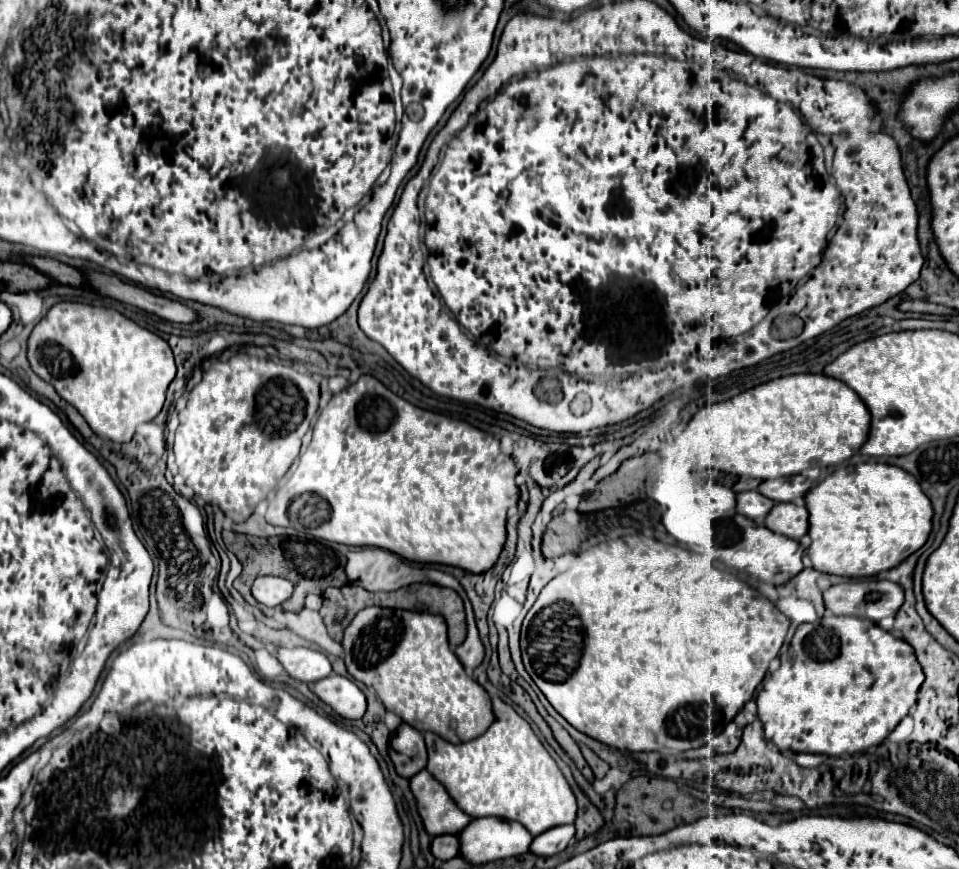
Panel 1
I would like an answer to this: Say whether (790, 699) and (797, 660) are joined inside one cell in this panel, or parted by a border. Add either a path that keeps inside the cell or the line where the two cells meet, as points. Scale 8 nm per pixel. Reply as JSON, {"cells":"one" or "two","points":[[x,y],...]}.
{"cells":"one","points":[[797,684]]}

